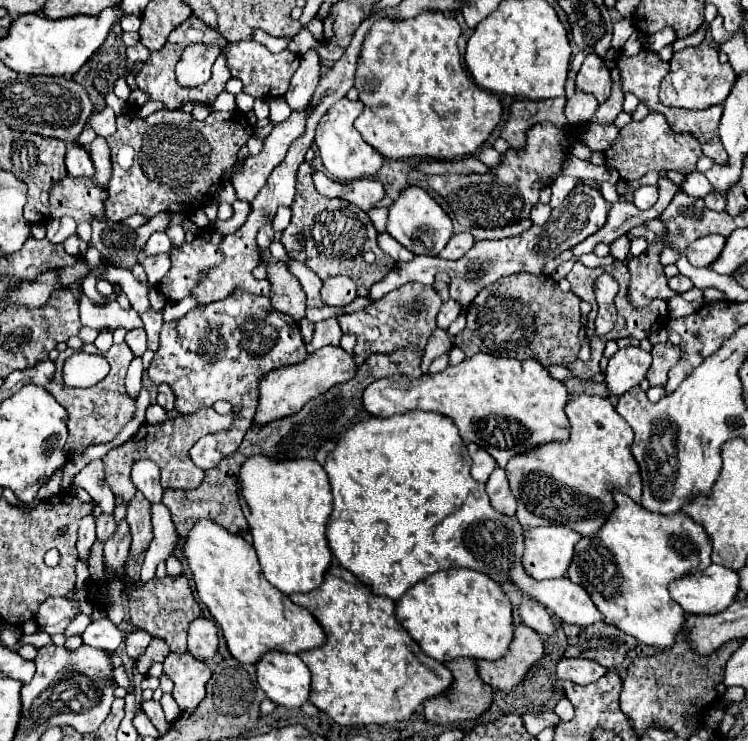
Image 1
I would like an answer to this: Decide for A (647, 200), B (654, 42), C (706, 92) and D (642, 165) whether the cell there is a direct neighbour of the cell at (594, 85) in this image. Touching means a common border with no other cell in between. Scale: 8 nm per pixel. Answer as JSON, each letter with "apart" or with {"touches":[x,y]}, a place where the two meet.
{"A":"apart","B":"apart","C":"apart","D":"apart"}

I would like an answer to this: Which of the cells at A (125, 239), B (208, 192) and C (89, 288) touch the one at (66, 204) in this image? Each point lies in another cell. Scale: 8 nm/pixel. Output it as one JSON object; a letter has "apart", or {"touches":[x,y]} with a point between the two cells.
{"A":{"touches":[97,219]},"B":{"touches":[103,203]},"C":"apart"}

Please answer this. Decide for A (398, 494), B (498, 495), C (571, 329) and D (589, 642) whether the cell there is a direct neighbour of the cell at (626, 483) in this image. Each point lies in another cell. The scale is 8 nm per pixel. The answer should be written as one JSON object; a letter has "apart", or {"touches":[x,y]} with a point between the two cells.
{"A":{"touches":[519,522]},"B":{"touches":[511,491]},"C":"apart","D":"apart"}

